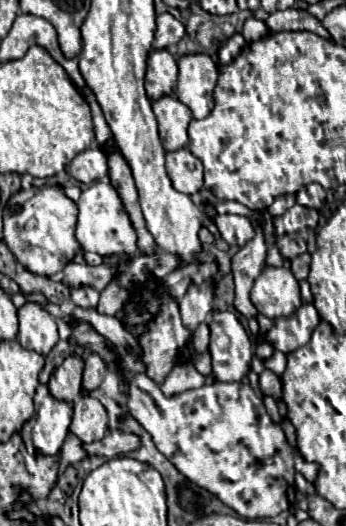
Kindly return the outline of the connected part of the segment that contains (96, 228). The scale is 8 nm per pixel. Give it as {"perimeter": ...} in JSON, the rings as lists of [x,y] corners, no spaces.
{"perimeter":[[[94,182],[90,184],[78,204],[78,224],[76,224],[76,240],[84,248],[84,252],[98,252],[100,256],[112,254],[134,254],[136,252],[136,232],[130,224],[128,212],[124,210],[118,192],[112,184]]]}

